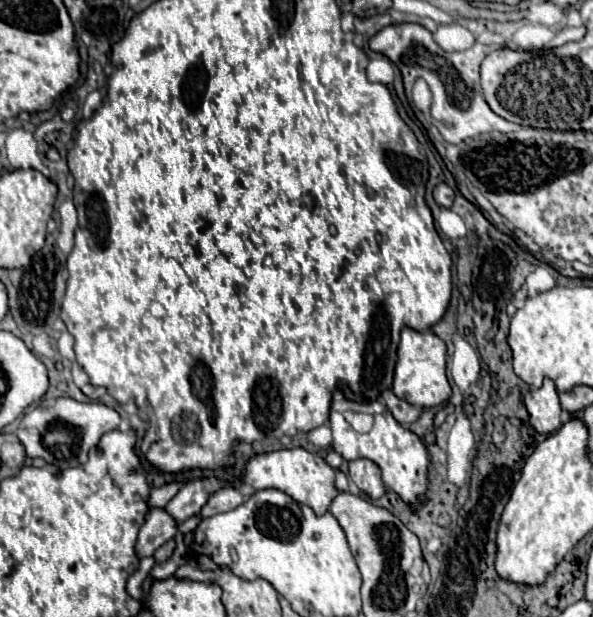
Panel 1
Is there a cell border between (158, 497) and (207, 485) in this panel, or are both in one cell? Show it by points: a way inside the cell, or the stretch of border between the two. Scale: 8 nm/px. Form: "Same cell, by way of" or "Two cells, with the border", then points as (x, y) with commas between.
Two cells, with the border (164, 508), (165, 504), (168, 504), (169, 500), (172, 499), (172, 497), (176, 495), (176, 493), (183, 487), (183, 484)

